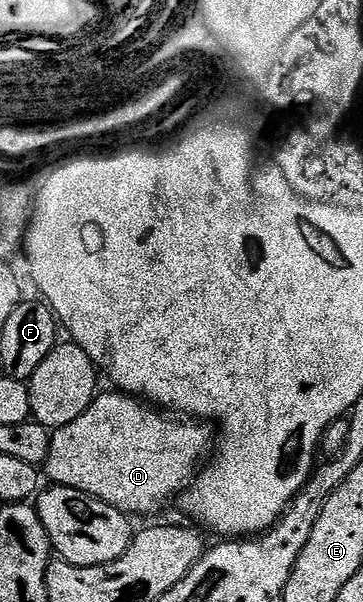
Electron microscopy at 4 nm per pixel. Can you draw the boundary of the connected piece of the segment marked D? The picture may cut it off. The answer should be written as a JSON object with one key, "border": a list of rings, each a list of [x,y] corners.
{"border":[[[119,391],[111,392],[101,392],[93,399],[91,407],[74,419],[74,423],[66,423],[66,427],[52,433],[50,451],[42,466],[43,476],[51,484],[77,489],[129,515],[156,513],[171,497],[172,500],[179,498],[188,488],[202,462],[209,456],[213,434],[211,437],[209,426],[199,420],[181,419],[145,403],[141,398],[129,397]]]}

